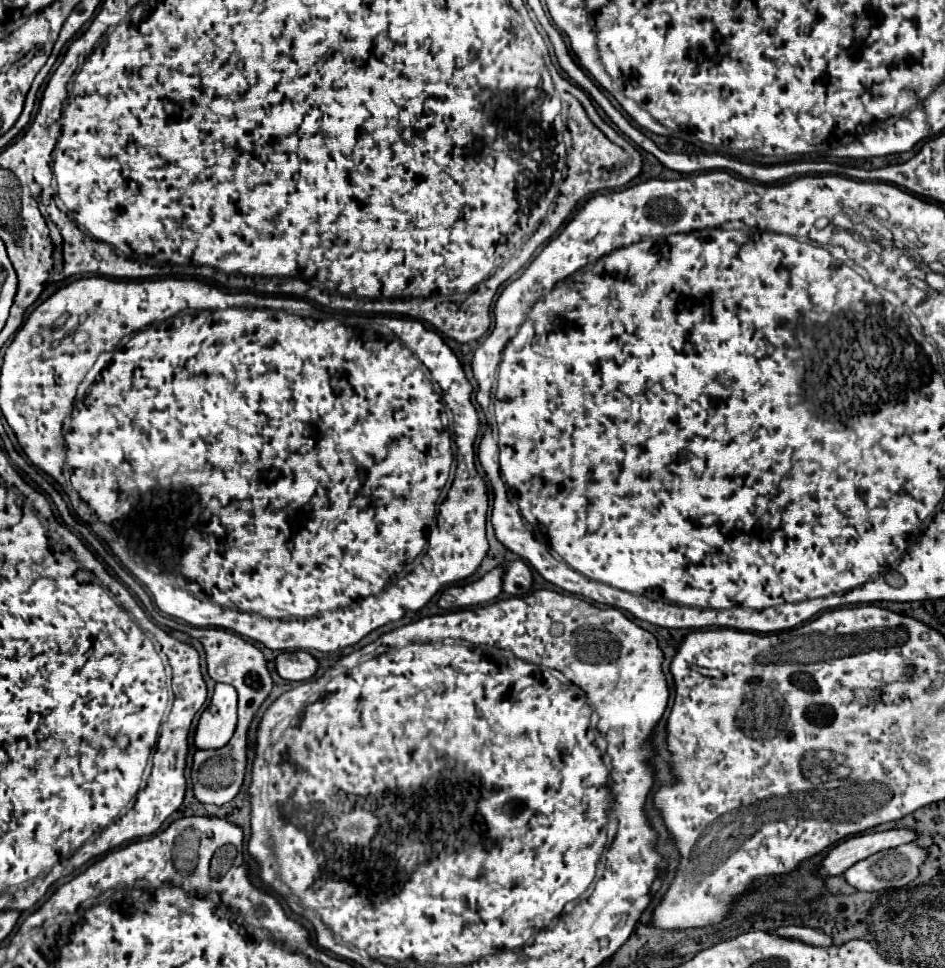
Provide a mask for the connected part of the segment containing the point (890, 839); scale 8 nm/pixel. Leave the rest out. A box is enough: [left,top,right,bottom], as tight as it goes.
[817,829,917,875]

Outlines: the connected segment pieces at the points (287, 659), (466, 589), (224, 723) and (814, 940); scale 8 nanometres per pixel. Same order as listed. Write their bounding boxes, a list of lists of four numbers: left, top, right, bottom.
[[277,651,317,681],[439,565,505,611],[195,683,237,749],[775,927,833,945]]

